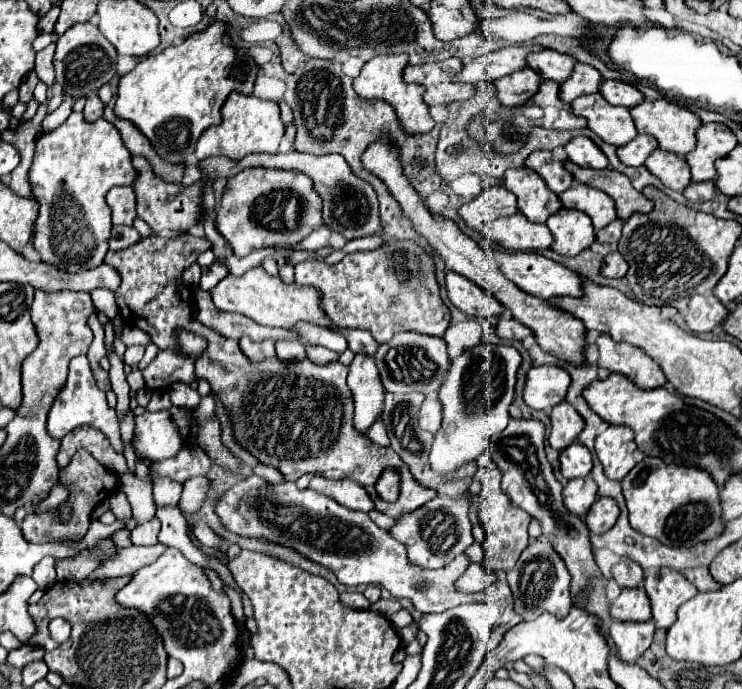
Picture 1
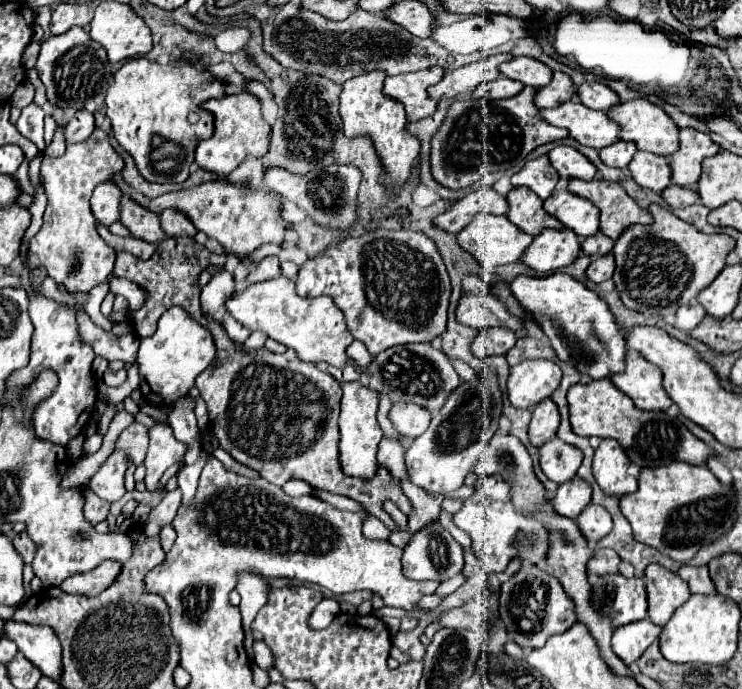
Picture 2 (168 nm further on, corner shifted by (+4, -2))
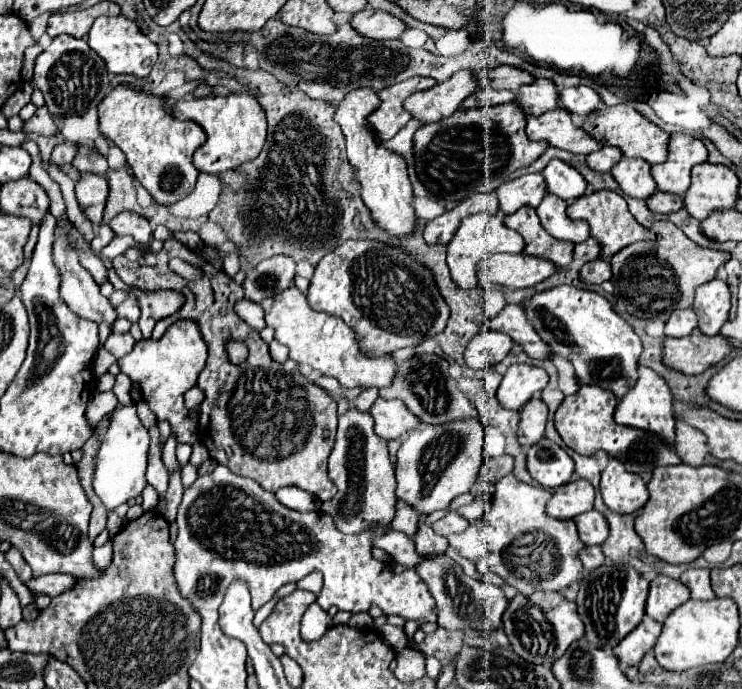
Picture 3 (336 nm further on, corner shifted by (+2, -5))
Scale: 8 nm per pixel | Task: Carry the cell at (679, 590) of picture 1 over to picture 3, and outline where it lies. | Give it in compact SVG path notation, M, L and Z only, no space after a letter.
M658 575L650 583L650 595L646 601L646 615L658 623L664 623L666 617L690 599L690 589L672 577Z

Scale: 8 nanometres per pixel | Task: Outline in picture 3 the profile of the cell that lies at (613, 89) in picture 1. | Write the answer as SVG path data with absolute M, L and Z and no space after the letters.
M578 85L578 87L564 89L560 93L560 105L564 109L568 109L570 113L586 117L602 105L602 97L594 89L586 87L586 85Z

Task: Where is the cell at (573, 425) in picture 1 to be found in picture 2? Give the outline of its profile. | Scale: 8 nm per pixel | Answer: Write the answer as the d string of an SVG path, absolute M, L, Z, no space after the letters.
M550 398L542 400L532 410L532 420L530 420L530 426L528 426L530 444L542 446L542 442L546 442L548 438L552 438L556 434L558 422L560 422L560 414L558 414L556 404Z

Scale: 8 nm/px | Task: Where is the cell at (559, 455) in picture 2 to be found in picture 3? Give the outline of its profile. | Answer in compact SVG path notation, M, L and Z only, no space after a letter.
M542 439L528 451L528 471L544 487L566 485L574 475L574 461L550 439Z

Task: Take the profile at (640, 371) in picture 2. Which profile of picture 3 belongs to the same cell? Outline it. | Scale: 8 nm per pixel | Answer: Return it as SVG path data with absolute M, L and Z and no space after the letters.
M640 365L638 367L638 381L620 399L620 403L616 407L616 413L614 413L614 419L620 425L632 425L632 427L638 427L638 429L654 431L664 441L674 443L674 423L676 423L676 417L674 417L674 409L672 409L672 401L674 401L674 397L670 393L670 387L666 385L666 381L656 371Z

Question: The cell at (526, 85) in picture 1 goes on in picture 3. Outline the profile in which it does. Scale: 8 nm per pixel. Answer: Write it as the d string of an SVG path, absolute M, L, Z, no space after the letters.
M476 89L462 103L462 107L492 107L492 105L500 105L500 103L510 103L514 99L516 99L516 95L508 89Z

